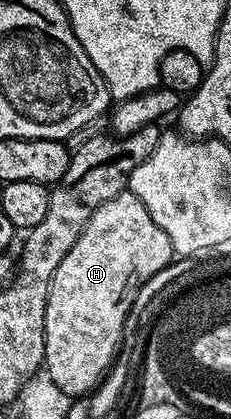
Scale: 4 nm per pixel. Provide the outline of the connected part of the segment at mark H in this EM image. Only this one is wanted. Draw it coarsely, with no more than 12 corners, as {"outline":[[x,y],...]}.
{"outline":[[138,196],[90,216],[54,272],[43,369],[91,395],[170,236]]}

